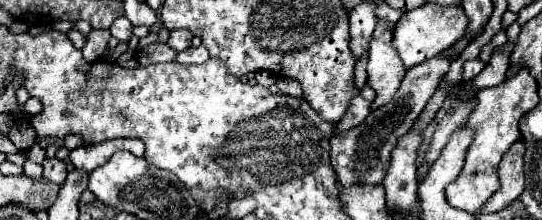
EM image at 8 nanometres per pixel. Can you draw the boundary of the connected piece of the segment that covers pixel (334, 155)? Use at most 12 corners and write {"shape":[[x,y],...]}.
{"shape":[[451,62],[407,70],[389,104],[331,136],[343,186],[381,184]]}

